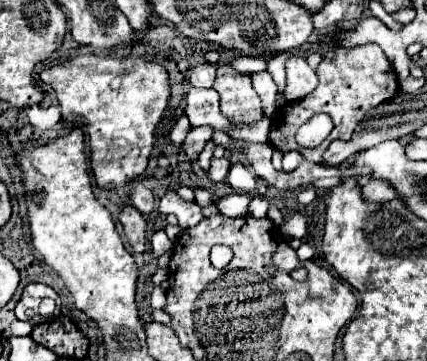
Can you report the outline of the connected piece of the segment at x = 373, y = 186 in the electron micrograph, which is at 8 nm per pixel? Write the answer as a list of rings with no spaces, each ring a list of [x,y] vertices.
[[[367,179],[363,183],[363,195],[367,201],[389,201],[395,197],[395,187],[391,187],[391,183],[383,183],[383,179]]]

